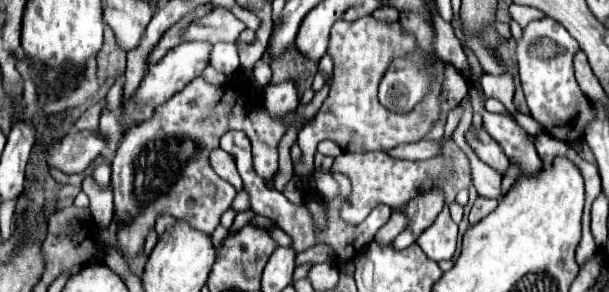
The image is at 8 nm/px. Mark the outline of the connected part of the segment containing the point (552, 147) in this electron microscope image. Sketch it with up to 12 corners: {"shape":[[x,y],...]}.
{"shape":[[547,132],[535,140],[537,154],[543,162],[555,156],[577,156],[569,144],[549,138]]}

